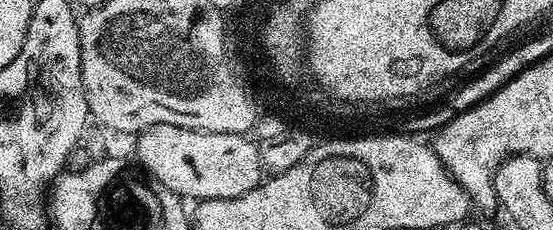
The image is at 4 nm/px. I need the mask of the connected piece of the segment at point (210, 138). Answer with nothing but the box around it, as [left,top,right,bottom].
[135,124,262,202]

